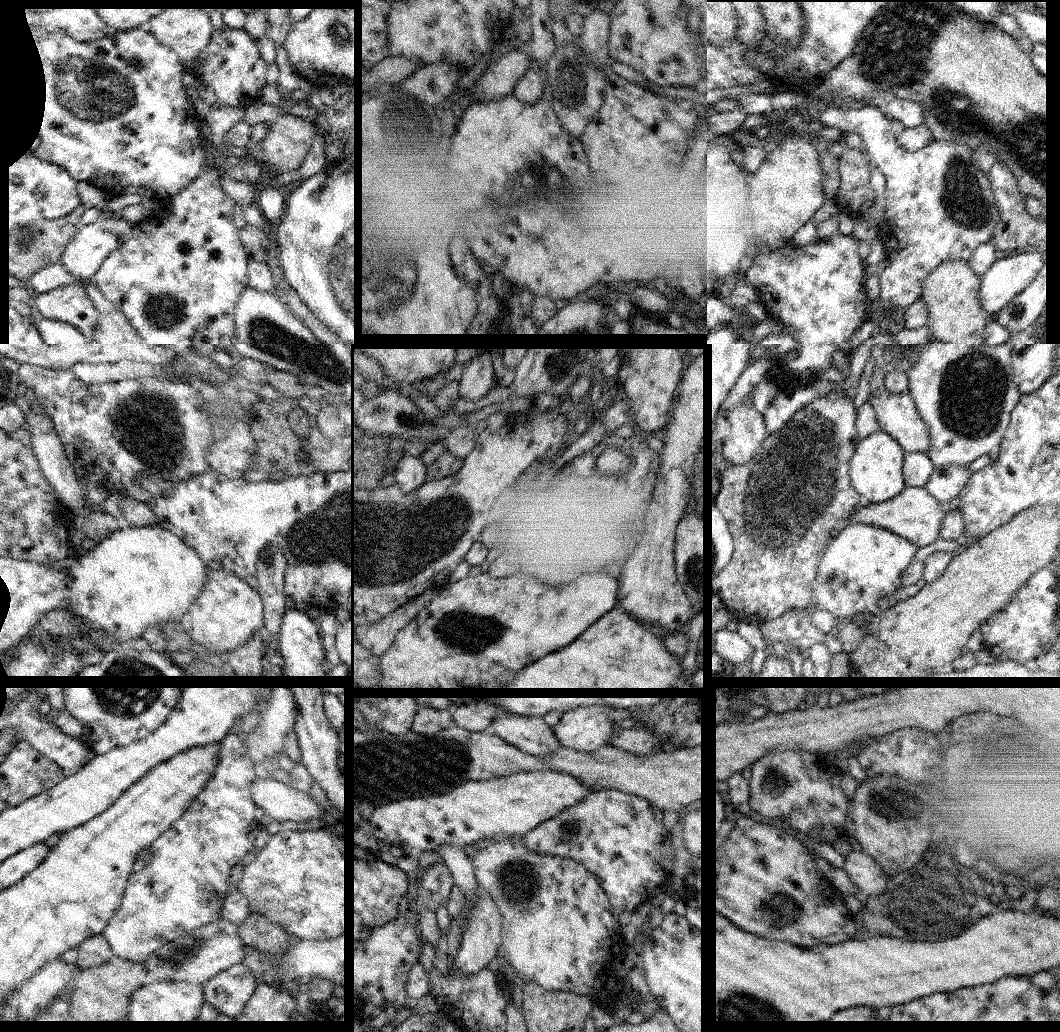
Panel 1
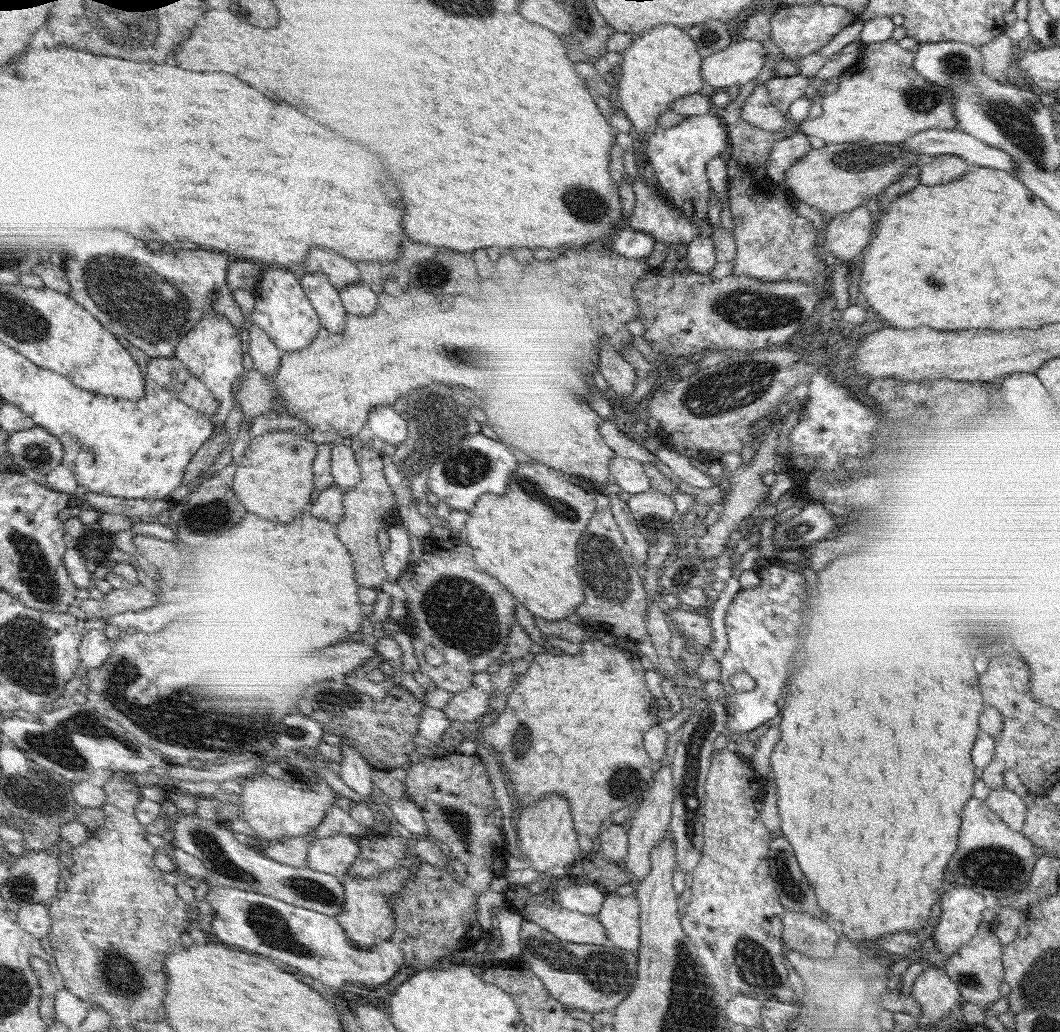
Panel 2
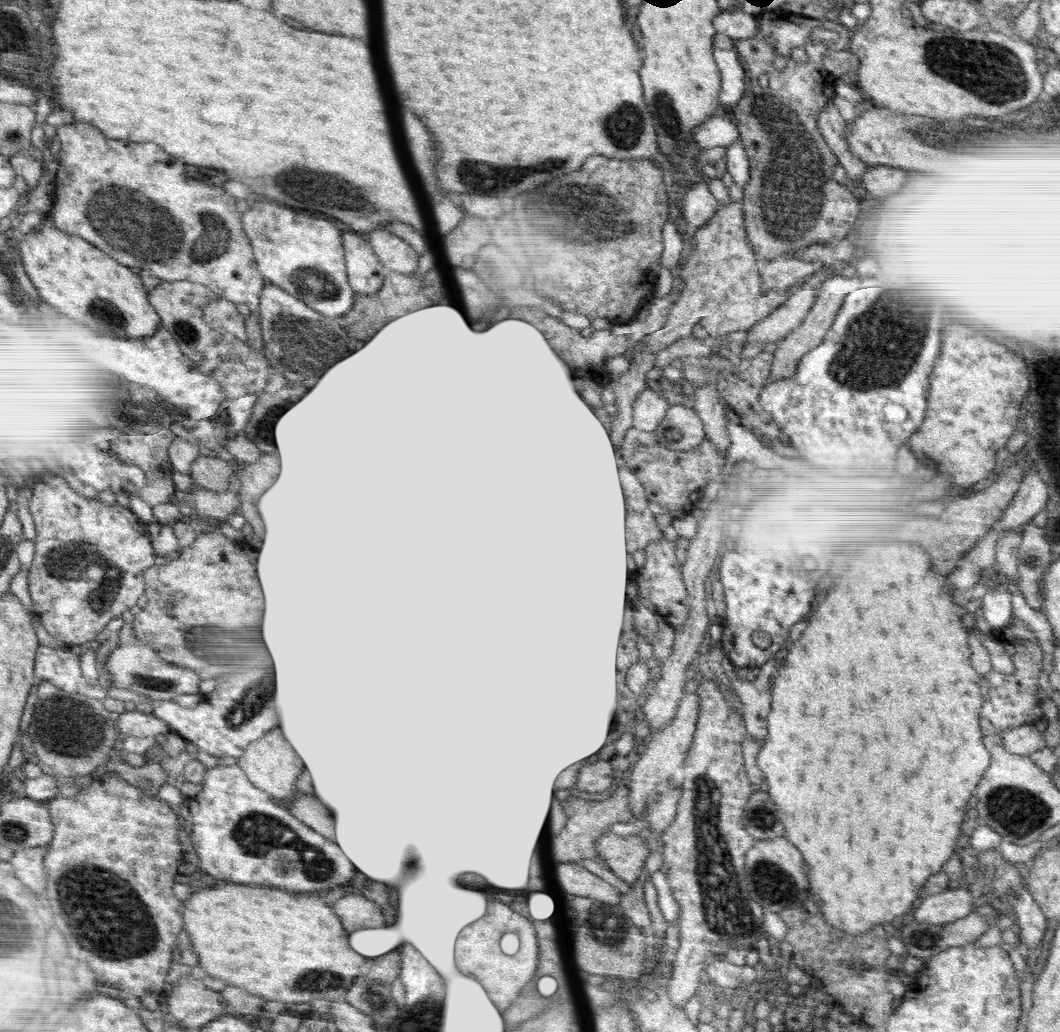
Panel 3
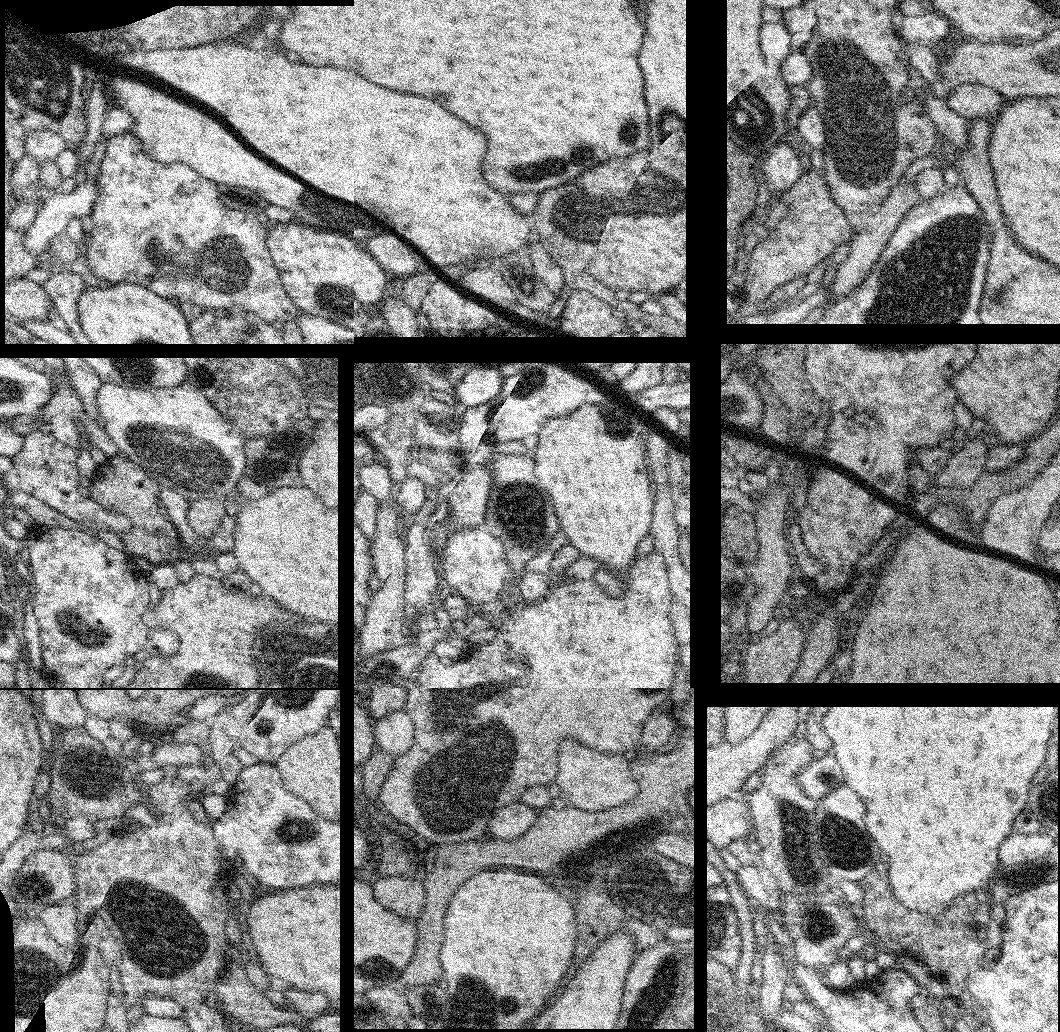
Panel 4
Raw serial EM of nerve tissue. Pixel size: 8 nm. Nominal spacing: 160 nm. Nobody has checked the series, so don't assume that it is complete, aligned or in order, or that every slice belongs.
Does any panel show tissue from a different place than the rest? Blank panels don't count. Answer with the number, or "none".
1

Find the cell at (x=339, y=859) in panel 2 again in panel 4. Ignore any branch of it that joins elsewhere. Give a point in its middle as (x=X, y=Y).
(x=386, y=696)

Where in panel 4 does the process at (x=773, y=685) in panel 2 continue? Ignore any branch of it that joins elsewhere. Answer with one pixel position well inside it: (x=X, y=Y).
(x=887, y=362)

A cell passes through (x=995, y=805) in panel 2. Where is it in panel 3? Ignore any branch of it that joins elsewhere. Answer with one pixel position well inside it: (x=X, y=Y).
(x=1024, y=741)

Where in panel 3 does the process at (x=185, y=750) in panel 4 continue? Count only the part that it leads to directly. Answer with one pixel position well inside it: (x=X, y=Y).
(x=134, y=723)

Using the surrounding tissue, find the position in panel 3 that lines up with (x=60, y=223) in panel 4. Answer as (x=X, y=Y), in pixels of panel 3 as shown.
(x=27, y=189)

